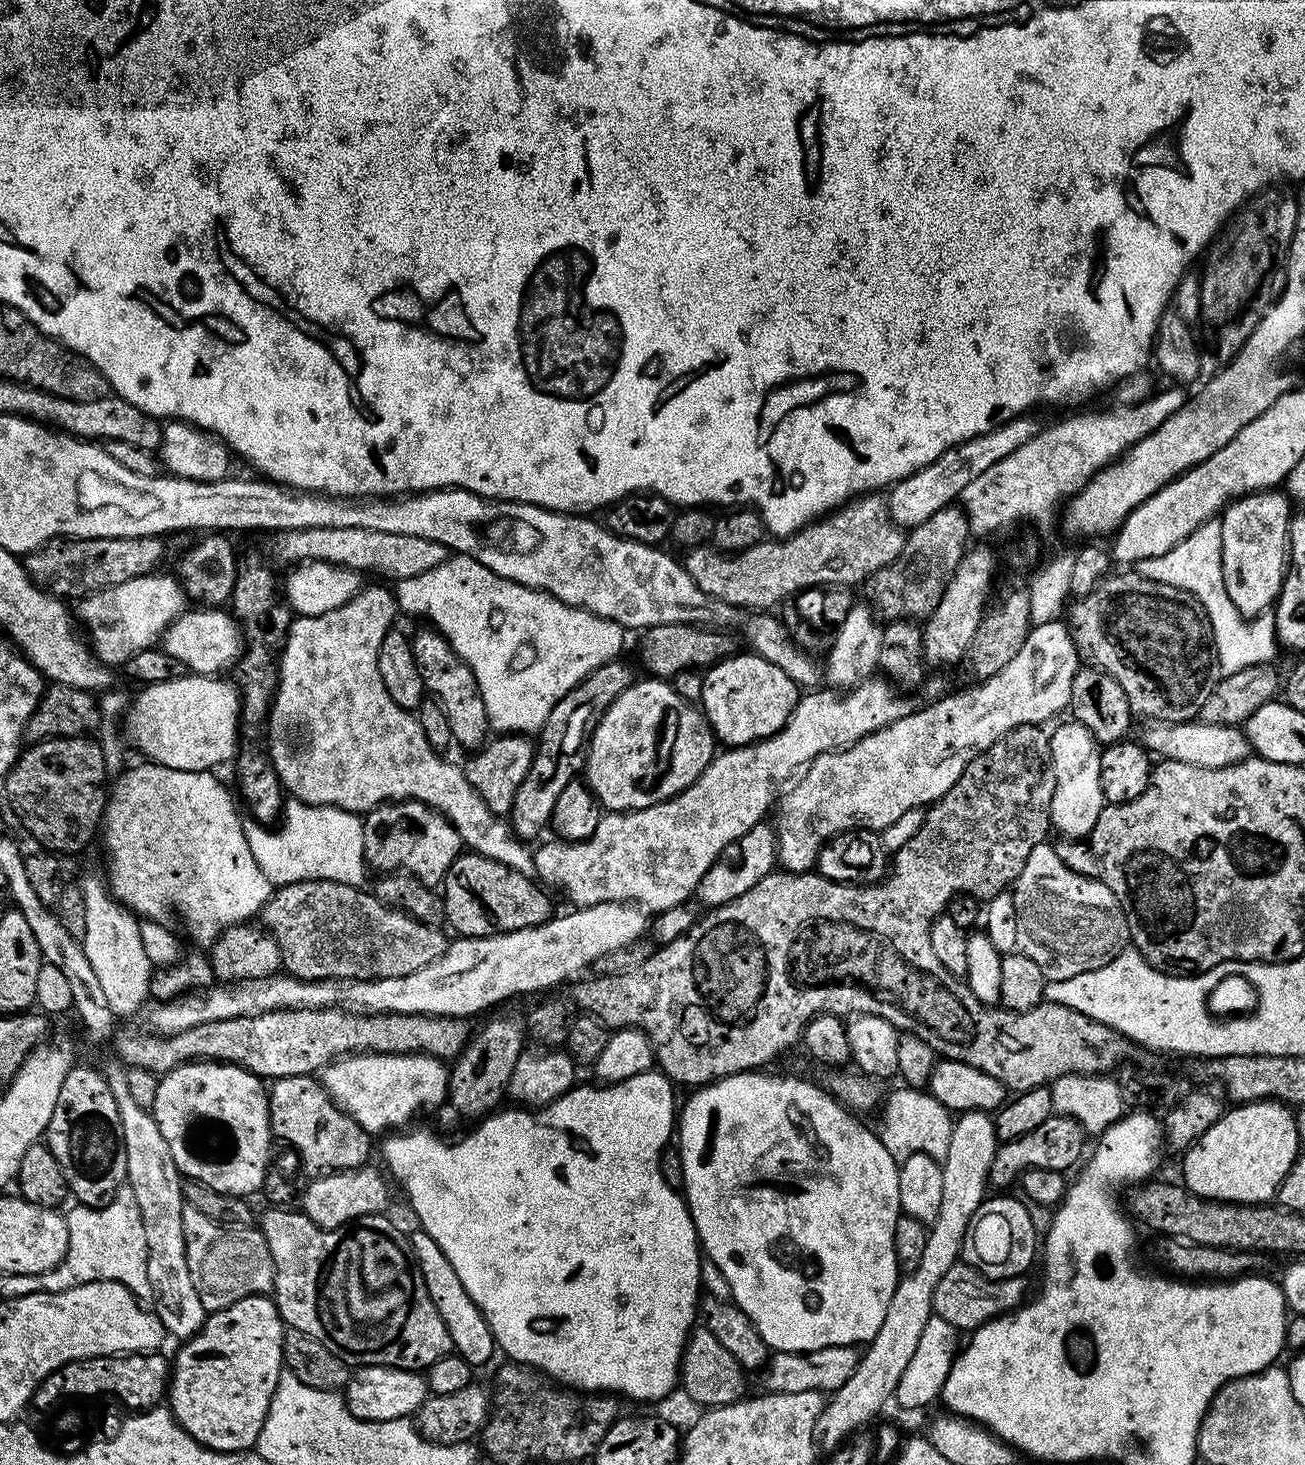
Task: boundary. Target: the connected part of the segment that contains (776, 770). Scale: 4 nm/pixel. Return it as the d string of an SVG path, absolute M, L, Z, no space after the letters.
M884 678L866 680L847 694L836 695L824 691L812 690L801 695L795 712L788 719L788 725L768 740L759 740L756 744L741 748L728 748L713 756L704 773L687 790L671 800L637 812L608 812L601 815L598 830L594 830L590 838L579 842L565 842L559 838L546 841L540 849L535 849L532 857L532 867L539 883L549 889L561 888L573 900L573 905L581 908L631 902L649 913L657 914L685 903L689 899L687 896L695 893L706 870L710 870L710 866L719 860L720 852L765 819L764 811L767 808L769 811L774 804L772 791L776 784L772 780L791 781L823 752L848 748L864 736L902 719L910 711L909 705L896 701L897 693L893 685Z

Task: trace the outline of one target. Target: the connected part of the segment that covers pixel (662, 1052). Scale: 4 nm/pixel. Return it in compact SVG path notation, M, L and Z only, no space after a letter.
M1039 724L1018 726L1012 732L1007 732L1001 740L994 742L994 746L978 754L978 758L971 760L966 770L962 770L958 782L954 782L954 786L946 790L944 797L924 812L924 821L920 829L905 844L895 849L890 871L880 883L867 886L835 884L815 871L799 874L774 870L769 876L762 878L762 882L746 890L746 894L734 898L728 904L721 904L719 908L711 909L707 913L709 916L701 915L693 927L676 941L664 947L657 947L652 956L646 958L642 966L638 966L638 970L617 976L596 976L591 978L592 980L582 981L581 984L573 983L571 1003L573 1005L576 1003L581 1013L595 1016L609 1030L638 1028L644 1032L652 1044L655 1067L676 1086L715 1084L717 1080L723 1080L724 1077L732 1076L735 1072L763 1069L768 1066L764 1064L770 1063L775 1056L780 1056L787 1048L792 1048L795 1044L797 1047L801 1043L804 1027L815 1016L839 1016L841 1018L877 1016L893 1024L897 1032L917 1036L922 1042L926 1042L926 1046L930 1046L930 1050L934 1050L937 1057L969 1064L990 1074L990 1078L998 1078L998 1082L1002 1082L1005 1089L1012 1094L1051 1086L1060 1076L1096 1078L1101 1074L1115 1073L1117 1069L1124 1066L1119 1066L1119 1064L1126 1063L1135 1052L1138 1052L1137 1045L1125 1038L1121 1032L1115 1032L1113 1028L1090 1019L1086 1014L1070 1006L1061 1004L1041 1002L1038 1007L1030 1009L1029 1012L995 1010L993 1007L981 1004L978 998L974 998L974 994L961 977L950 974L950 970L946 970L946 966L938 962L938 957L934 954L934 946L930 946L930 926L935 922L936 917L947 909L953 899L961 894L967 894L980 902L987 902L994 899L999 892L1009 891L1022 874L1022 866L1026 866L1026 858L1030 858L1030 850L1034 850L1034 846L1043 844L1049 839L1048 832L1050 833L1052 828L1052 799L1056 785L1056 771L1052 765L1052 741L1049 733L1047 731L1044 733L1044 730Z

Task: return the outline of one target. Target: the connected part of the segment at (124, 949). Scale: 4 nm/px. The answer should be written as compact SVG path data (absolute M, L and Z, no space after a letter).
M88 872L78 883L86 906L86 929L80 937L84 954L88 957L105 999L115 1017L122 1018L138 1011L149 999L149 980L154 967L149 962L141 940L139 921L119 901L114 900L103 875Z

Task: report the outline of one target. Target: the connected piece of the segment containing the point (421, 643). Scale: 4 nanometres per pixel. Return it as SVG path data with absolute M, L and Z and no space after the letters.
M424 626L416 637L411 637L410 643L418 674L422 674L425 693L435 700L442 714L446 714L453 741L467 750L481 747L489 739L490 725L486 702L482 702L482 690L478 690L478 678L474 678L474 670L470 670L470 666L458 658L445 637L431 627Z

